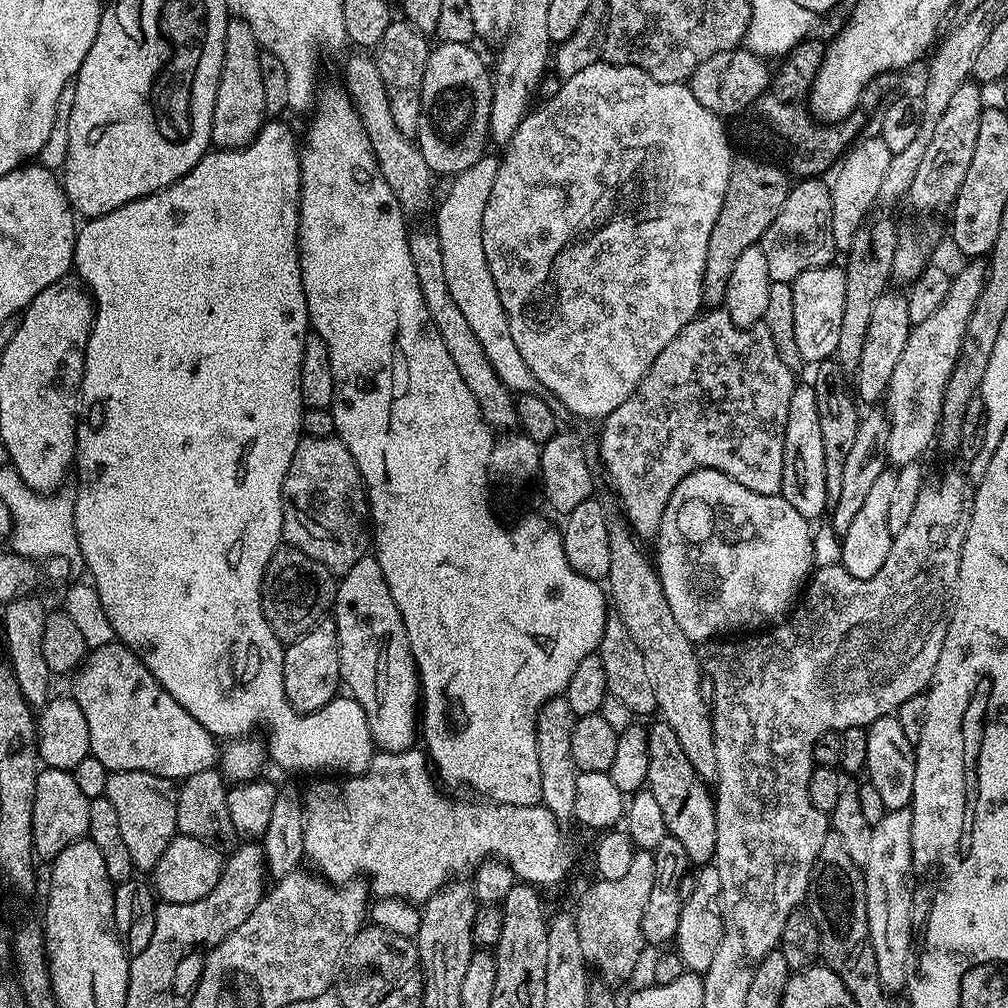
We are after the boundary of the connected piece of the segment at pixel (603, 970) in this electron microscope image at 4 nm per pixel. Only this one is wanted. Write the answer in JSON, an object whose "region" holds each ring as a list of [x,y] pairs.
{"region":[[[638,850],[630,865],[630,874],[613,880],[597,879],[580,896],[574,907],[576,925],[578,926],[578,942],[582,944],[585,965],[591,966],[601,981],[609,986],[628,980],[636,972],[640,964],[640,955],[646,951],[642,934],[642,910],[646,910],[646,901],[650,899],[650,889],[654,886],[654,858],[648,850]]]}

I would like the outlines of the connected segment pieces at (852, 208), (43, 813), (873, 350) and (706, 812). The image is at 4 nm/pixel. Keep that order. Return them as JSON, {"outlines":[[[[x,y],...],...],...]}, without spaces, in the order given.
{"outlines":[[[[879,134],[867,136],[857,139],[847,149],[846,155],[840,160],[842,162],[840,169],[836,172],[836,177],[830,180],[832,189],[830,226],[834,234],[834,246],[844,254],[850,250],[854,242],[854,234],[858,234],[858,230],[863,228],[869,219],[868,211],[878,202],[882,181],[885,180],[886,170],[889,169],[893,155]]],[[[45,767],[38,774],[38,786],[34,794],[34,814],[32,815],[32,846],[37,857],[45,862],[56,859],[66,846],[76,840],[85,839],[90,826],[90,806],[86,794],[74,782],[71,771]]],[[[886,291],[882,294],[882,298],[878,298],[878,302],[874,302],[870,327],[866,329],[866,342],[862,346],[862,362],[858,362],[854,373],[854,392],[861,405],[876,406],[885,399],[894,366],[897,365],[898,358],[906,347],[912,328],[908,298],[903,291]]],[[[657,722],[648,728],[650,746],[650,770],[648,771],[647,791],[654,794],[662,814],[666,817],[668,835],[678,838],[686,849],[689,861],[696,866],[704,866],[716,855],[718,826],[716,825],[716,802],[709,785],[690,766],[690,758],[682,751],[682,746],[670,730],[670,726]]]]}

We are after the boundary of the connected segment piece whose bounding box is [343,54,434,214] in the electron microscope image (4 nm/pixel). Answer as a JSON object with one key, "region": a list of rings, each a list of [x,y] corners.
{"region":[[[368,54],[356,55],[360,56],[352,56],[344,64],[343,87],[352,97],[352,104],[366,130],[366,138],[370,138],[374,158],[382,170],[382,178],[386,178],[390,190],[394,190],[394,198],[398,198],[405,213],[420,212],[432,200],[434,174],[430,166],[426,166],[426,158],[422,158],[419,147],[394,123],[390,98],[386,98],[386,86],[382,86],[382,74],[378,74],[375,59]]]}

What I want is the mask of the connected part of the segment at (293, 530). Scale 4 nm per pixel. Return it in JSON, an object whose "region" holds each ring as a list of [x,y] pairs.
{"region":[[[304,436],[298,450],[294,450],[294,458],[290,462],[290,470],[284,479],[284,534],[283,539],[291,547],[302,554],[314,558],[322,566],[326,566],[333,574],[343,574],[358,562],[370,548],[370,513],[368,511],[368,494],[364,480],[360,477],[358,466],[346,450],[346,446],[336,436],[314,438]]]}

